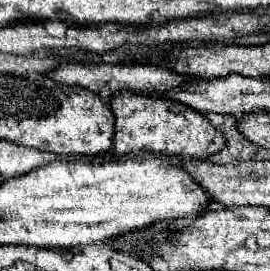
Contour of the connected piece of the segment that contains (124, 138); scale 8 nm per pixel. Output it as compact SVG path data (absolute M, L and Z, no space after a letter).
M129 90L115 92L111 96L111 110L117 118L115 122L115 154L167 154L193 160L205 160L209 154L221 152L225 146L225 136L217 130L209 118L197 110L191 110L183 104L177 104L167 98L143 96Z

